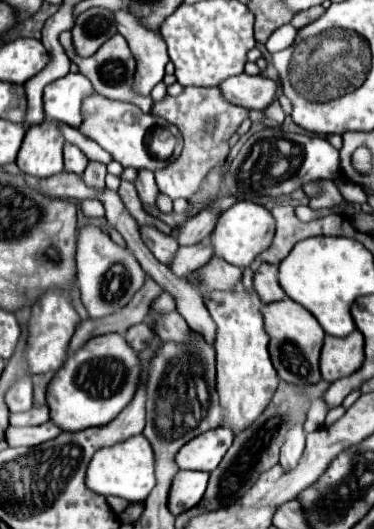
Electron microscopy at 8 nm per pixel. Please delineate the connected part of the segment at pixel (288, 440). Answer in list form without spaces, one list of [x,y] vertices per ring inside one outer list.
[[[297,421],[295,425],[289,427],[289,431],[285,435],[285,443],[281,447],[281,461],[279,463],[283,467],[295,467],[303,449],[305,449],[305,431],[303,431],[303,423]]]

